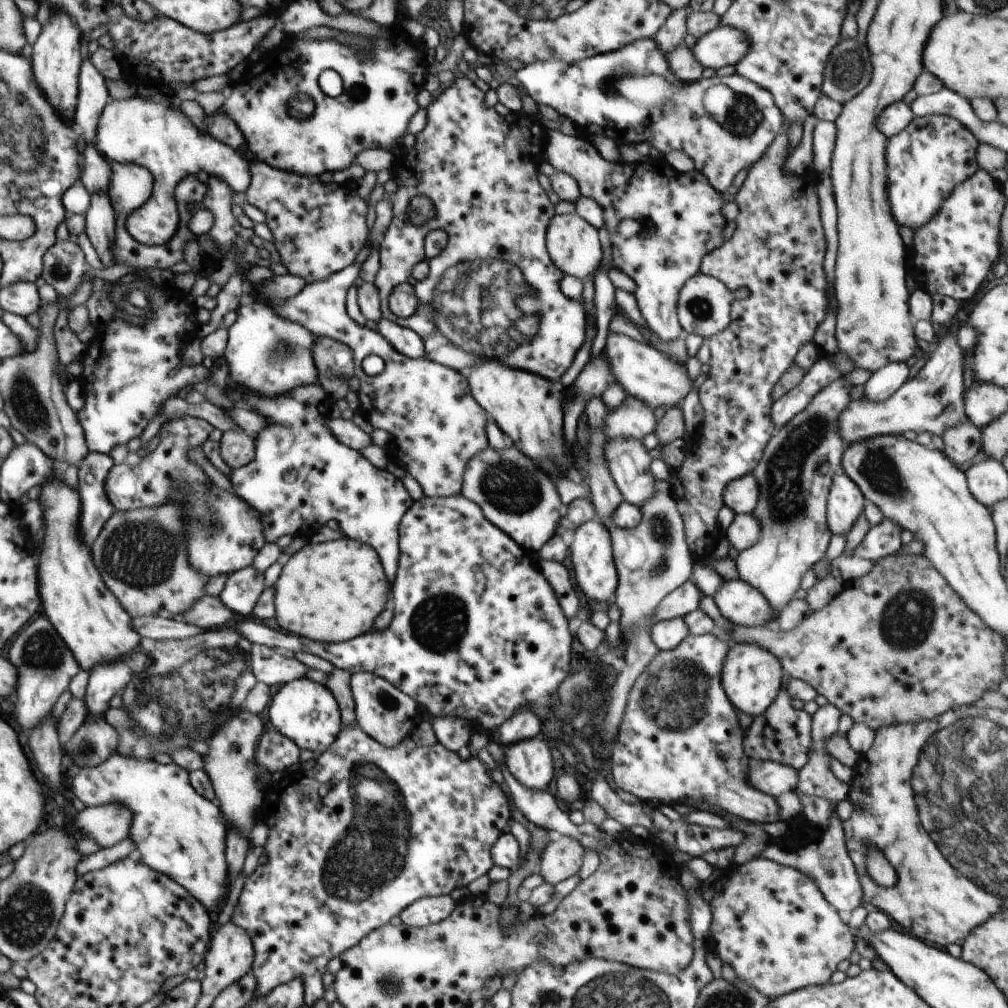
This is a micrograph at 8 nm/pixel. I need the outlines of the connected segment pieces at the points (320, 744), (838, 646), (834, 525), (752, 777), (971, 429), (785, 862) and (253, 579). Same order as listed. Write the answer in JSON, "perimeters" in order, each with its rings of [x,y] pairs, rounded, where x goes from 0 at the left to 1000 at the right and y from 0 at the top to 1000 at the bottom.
{"perimeters":[[[[304,673],[282,678],[266,702],[268,722],[288,732],[298,743],[321,747],[331,737],[340,719],[335,698],[323,681]]],[[[901,550],[879,552],[866,560],[865,565],[859,571],[840,578],[835,583],[835,587],[831,587],[831,590],[823,595],[823,599],[819,599],[815,605],[802,609],[795,619],[782,627],[772,625],[770,621],[740,622],[727,618],[726,623],[720,627],[732,639],[750,640],[762,645],[766,651],[772,653],[777,665],[782,667],[784,672],[798,675],[810,685],[812,689],[817,690],[822,698],[829,700],[835,709],[839,708],[845,712],[846,717],[859,718],[867,725],[877,720],[883,720],[883,718],[903,718],[903,716],[911,718],[915,714],[927,714],[929,710],[933,710],[948,700],[965,699],[978,685],[990,686],[992,677],[997,675],[996,645],[998,645],[998,637],[994,631],[990,631],[990,627],[984,627],[974,617],[974,613],[968,607],[964,607],[950,593],[950,589],[942,583],[942,579],[937,575],[937,571],[915,550],[911,550],[911,552],[901,552]]],[[[833,466],[825,474],[821,488],[820,520],[824,530],[840,530],[857,508],[858,494],[851,482]]],[[[748,755],[742,764],[744,778],[768,792],[776,787],[788,786],[792,780],[792,764],[774,756]]],[[[960,415],[950,423],[938,425],[935,437],[938,450],[949,463],[960,464],[973,452],[973,426]]],[[[827,806],[825,812],[823,812],[823,817],[819,819],[812,835],[806,835],[804,839],[794,841],[792,845],[780,845],[780,843],[774,843],[770,838],[763,838],[754,845],[754,851],[766,853],[777,859],[792,861],[800,869],[808,871],[819,894],[831,905],[835,914],[840,917],[844,911],[845,904],[857,898],[857,887],[849,861],[839,844],[835,817],[836,815],[831,811],[831,808]]],[[[251,561],[227,570],[220,587],[216,590],[218,597],[232,609],[248,611],[258,589],[263,585],[262,570]]]]}

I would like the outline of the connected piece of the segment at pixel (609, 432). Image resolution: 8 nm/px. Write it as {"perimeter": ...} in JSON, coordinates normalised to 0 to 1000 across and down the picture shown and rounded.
{"perimeter":[[[621,391],[621,397],[615,399],[615,405],[603,406],[599,415],[599,435],[601,438],[623,435],[637,438],[643,431],[650,429],[653,419],[649,407],[641,399]]]}

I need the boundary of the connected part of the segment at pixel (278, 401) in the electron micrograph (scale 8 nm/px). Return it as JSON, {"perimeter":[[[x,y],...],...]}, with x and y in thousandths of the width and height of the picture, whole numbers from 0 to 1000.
{"perimeter":[[[226,381],[224,391],[232,402],[252,407],[264,415],[266,423],[253,434],[252,456],[240,464],[230,465],[228,478],[232,489],[244,496],[260,516],[262,535],[273,539],[278,533],[295,531],[308,536],[326,516],[333,516],[342,533],[355,536],[371,544],[377,554],[385,579],[391,582],[396,560],[396,521],[401,510],[411,500],[411,495],[401,483],[400,478],[384,466],[372,464],[356,447],[338,440],[329,433],[325,416],[330,399],[314,381],[296,383],[284,391],[266,395],[256,389],[244,387],[240,383],[232,385]]]}

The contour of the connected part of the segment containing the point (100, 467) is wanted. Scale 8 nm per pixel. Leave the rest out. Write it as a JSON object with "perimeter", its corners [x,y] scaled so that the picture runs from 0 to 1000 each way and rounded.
{"perimeter":[[[88,449],[85,456],[77,463],[79,474],[79,492],[81,492],[81,536],[89,542],[99,526],[103,524],[105,516],[115,507],[109,499],[103,480],[106,471],[113,463],[113,457],[108,450]]]}

